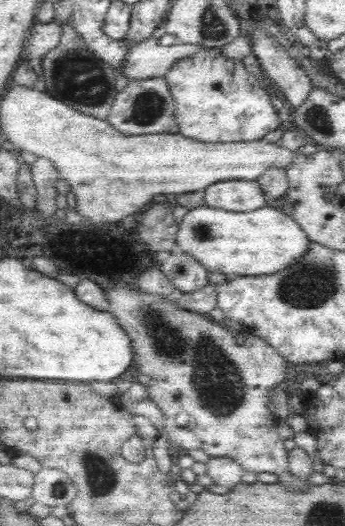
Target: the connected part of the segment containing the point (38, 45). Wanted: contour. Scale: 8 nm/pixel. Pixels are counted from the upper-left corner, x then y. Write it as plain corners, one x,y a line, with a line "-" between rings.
57,23
34,24
25,41
24,57
43,59
52,49
55,49
62,37
62,27

